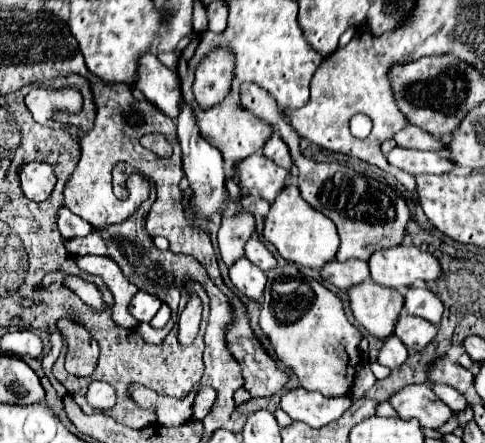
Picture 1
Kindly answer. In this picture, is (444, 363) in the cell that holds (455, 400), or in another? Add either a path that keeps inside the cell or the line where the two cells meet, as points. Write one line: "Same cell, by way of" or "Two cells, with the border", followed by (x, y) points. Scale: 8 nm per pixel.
Two cells, with the border (431, 382), (439, 384), (448, 384), (449, 386), (455, 388), (455, 390), (461, 392), (461, 394), (464, 394)

